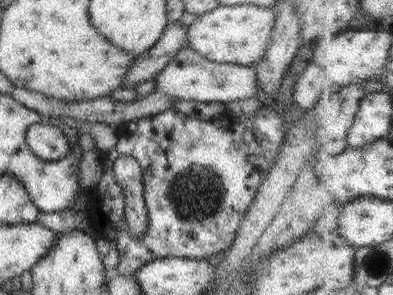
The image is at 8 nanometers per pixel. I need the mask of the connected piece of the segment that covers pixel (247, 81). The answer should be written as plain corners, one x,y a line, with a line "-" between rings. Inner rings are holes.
187,46
180,47
166,66
154,77
156,91
162,91
174,99
191,100
212,104
223,104
233,100
256,97
257,78
254,66
244,67
235,64
207,61

